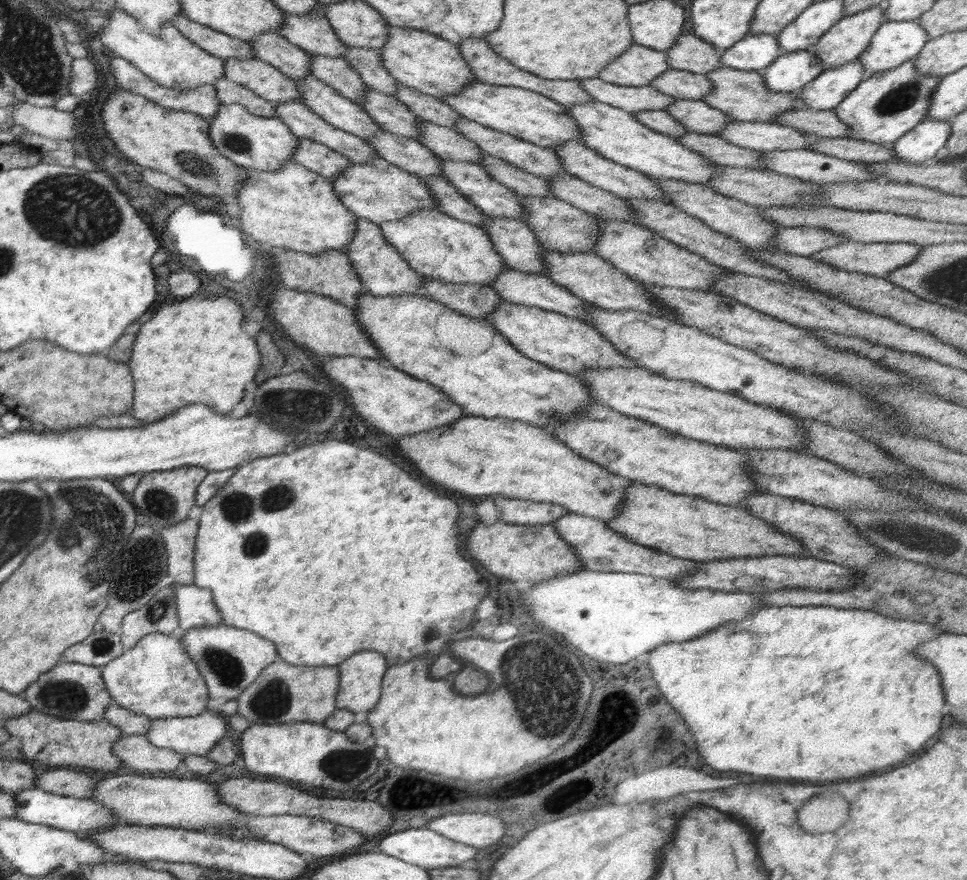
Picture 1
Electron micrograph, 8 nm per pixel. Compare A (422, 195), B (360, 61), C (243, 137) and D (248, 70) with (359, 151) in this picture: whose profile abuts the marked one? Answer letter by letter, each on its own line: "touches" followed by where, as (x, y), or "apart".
A: touches (367, 161)
B: apart
C: touches (287, 126)
D: touches (288, 100)

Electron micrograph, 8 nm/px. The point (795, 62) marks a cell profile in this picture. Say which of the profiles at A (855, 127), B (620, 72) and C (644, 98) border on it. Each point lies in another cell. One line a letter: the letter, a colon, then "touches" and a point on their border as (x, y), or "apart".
A: apart
B: apart
C: apart

